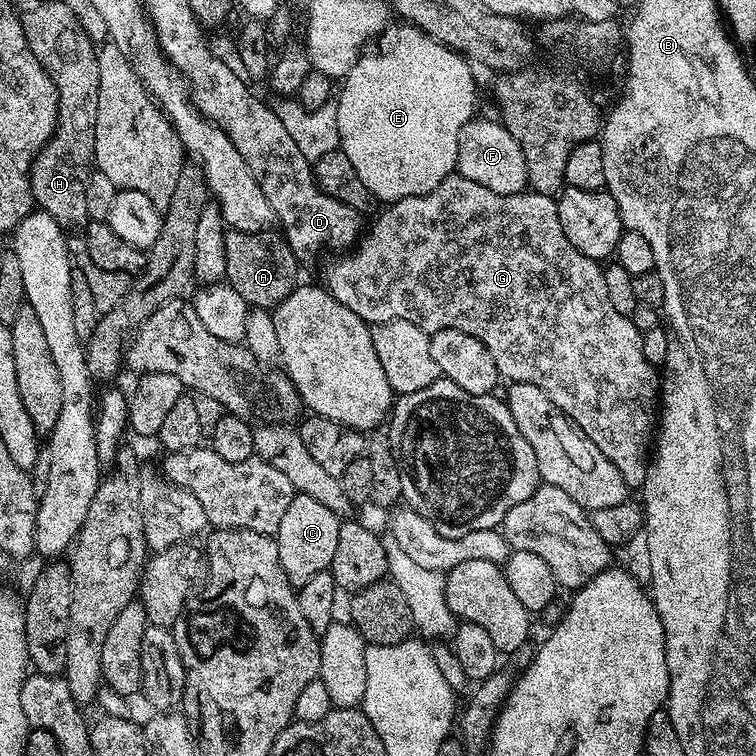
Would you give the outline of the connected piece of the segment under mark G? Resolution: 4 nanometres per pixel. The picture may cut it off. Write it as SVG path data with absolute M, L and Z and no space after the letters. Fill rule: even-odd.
M453 174L447 176L430 194L411 196L401 200L393 200L388 208L372 225L367 225L354 250L340 254L328 268L326 287L335 300L342 302L358 318L362 318L370 326L385 324L391 320L414 322L426 333L438 330L462 330L462 334L470 334L470 338L478 338L486 350L490 350L490 358L494 358L494 366L498 366L501 377L505 381L518 384L538 386L554 402L554 406L563 412L581 432L584 432L614 467L618 474L628 483L629 489L643 489L648 477L650 449L654 444L654 429L658 424L658 405L662 400L662 380L658 375L657 365L651 364L643 349L644 333L634 326L631 316L618 314L614 305L606 295L606 278L604 268L597 261L586 258L582 250L570 246L570 238L562 230L562 222L558 219L558 206L555 199L546 192L525 190L518 194L494 194L494 190L486 190L486 186L478 186L478 182L470 182L470 178Z

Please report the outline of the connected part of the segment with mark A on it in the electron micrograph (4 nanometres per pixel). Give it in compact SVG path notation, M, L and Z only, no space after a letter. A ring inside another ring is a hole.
M272 230L254 232L225 231L224 249L226 250L226 282L247 304L255 308L275 309L277 304L287 298L298 286L296 280L297 253L283 235Z

